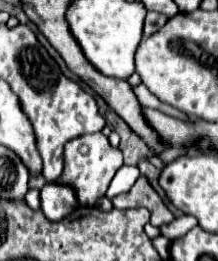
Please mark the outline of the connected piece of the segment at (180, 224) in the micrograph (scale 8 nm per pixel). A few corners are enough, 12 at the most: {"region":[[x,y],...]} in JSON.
{"region":[[194,216],[176,218],[160,226],[162,236],[176,240],[190,232],[198,222]]}

